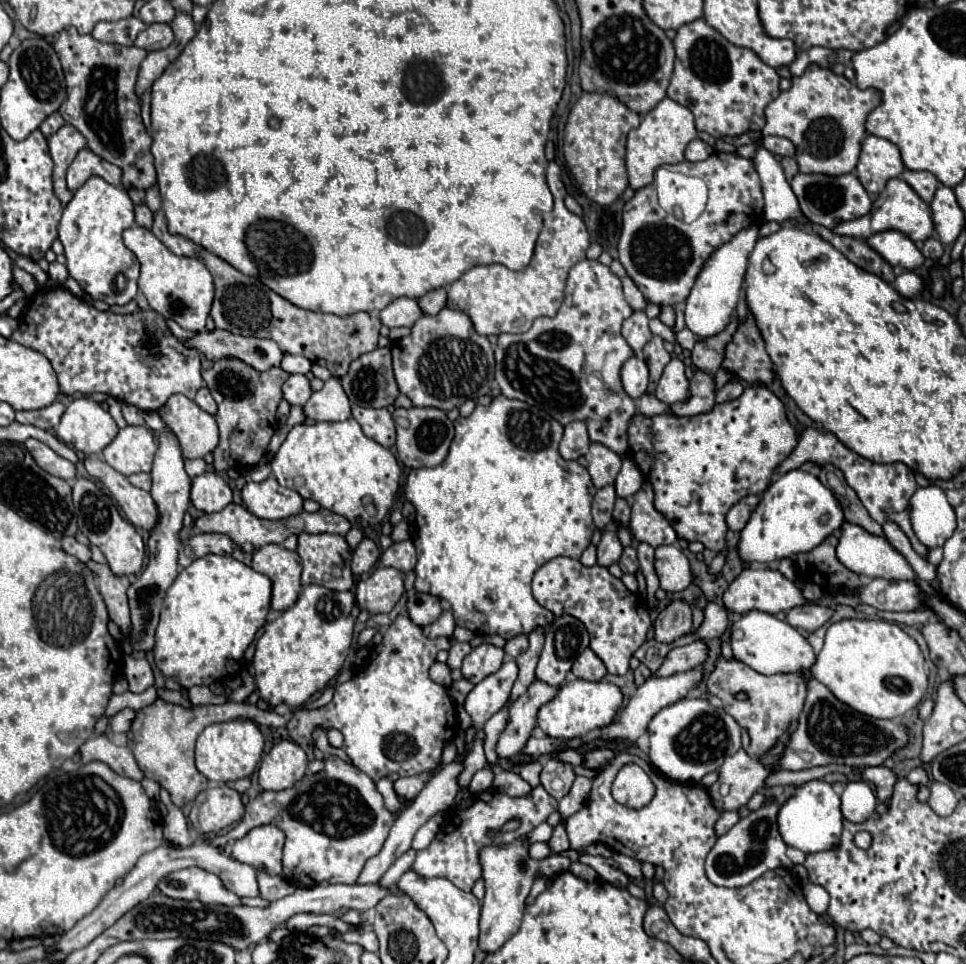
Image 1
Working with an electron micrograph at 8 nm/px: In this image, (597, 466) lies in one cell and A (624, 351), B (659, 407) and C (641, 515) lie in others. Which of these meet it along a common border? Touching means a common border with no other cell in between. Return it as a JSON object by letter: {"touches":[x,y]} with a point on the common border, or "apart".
{"A":{"touches":[608,447]},"B":"apart","C":"apart"}

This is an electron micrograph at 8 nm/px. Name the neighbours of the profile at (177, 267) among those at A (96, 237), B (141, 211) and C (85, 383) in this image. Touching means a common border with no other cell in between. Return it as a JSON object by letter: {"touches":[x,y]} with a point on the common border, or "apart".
{"A":{"touches":[133,253]},"B":{"touches":[143,226]},"C":{"touches":[158,312]}}

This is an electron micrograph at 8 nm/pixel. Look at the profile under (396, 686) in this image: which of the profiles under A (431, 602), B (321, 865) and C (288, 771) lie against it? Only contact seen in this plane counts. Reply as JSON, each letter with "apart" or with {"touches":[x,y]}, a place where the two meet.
{"A":{"touches":[412,621]},"B":{"touches":[363,772]},"C":{"touches":[295,742]}}

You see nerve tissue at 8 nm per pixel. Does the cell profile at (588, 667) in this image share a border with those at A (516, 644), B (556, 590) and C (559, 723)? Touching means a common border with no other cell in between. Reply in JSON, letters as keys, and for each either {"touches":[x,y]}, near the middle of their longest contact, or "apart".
{"A":"apart","B":{"touches":[599,658]},"C":{"touches":[590,680]}}

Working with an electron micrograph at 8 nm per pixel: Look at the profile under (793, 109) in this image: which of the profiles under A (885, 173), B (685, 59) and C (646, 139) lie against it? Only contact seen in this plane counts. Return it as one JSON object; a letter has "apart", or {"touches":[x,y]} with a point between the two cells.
{"A":{"touches":[860,153]},"B":{"touches":[764,111]},"C":"apart"}

